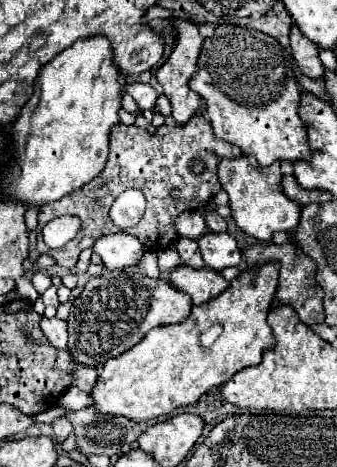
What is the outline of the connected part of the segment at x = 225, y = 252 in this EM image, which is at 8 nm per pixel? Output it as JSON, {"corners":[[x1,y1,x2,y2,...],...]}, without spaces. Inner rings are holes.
{"corners":[[208,231,206,235,198,239,198,245,204,257,204,263,214,271,222,271,224,267,238,267,242,261,236,239,228,233,210,233]]}

